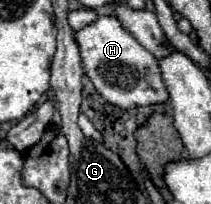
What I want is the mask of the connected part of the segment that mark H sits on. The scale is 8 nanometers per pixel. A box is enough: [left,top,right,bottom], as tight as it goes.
[75,16,169,108]

